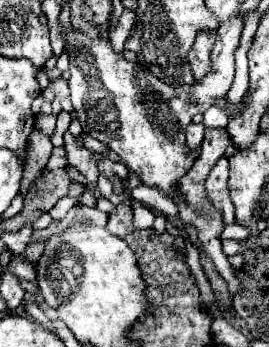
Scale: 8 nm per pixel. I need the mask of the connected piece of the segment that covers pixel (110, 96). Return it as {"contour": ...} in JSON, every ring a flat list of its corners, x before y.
{"contour":[[226,22,220,26,216,46,212,48,214,72,204,82,174,88,152,76,146,68,136,68,136,64,118,56,108,36,90,40,80,28,72,26,64,32,58,24,60,38,70,56,70,98,84,132,114,150,130,170,140,174,144,184,158,186,174,198,176,178,184,176,194,162,186,152,184,130,194,114,202,114,212,106,212,98,228,92,234,78,234,50,238,48,242,26,244,22]]}

